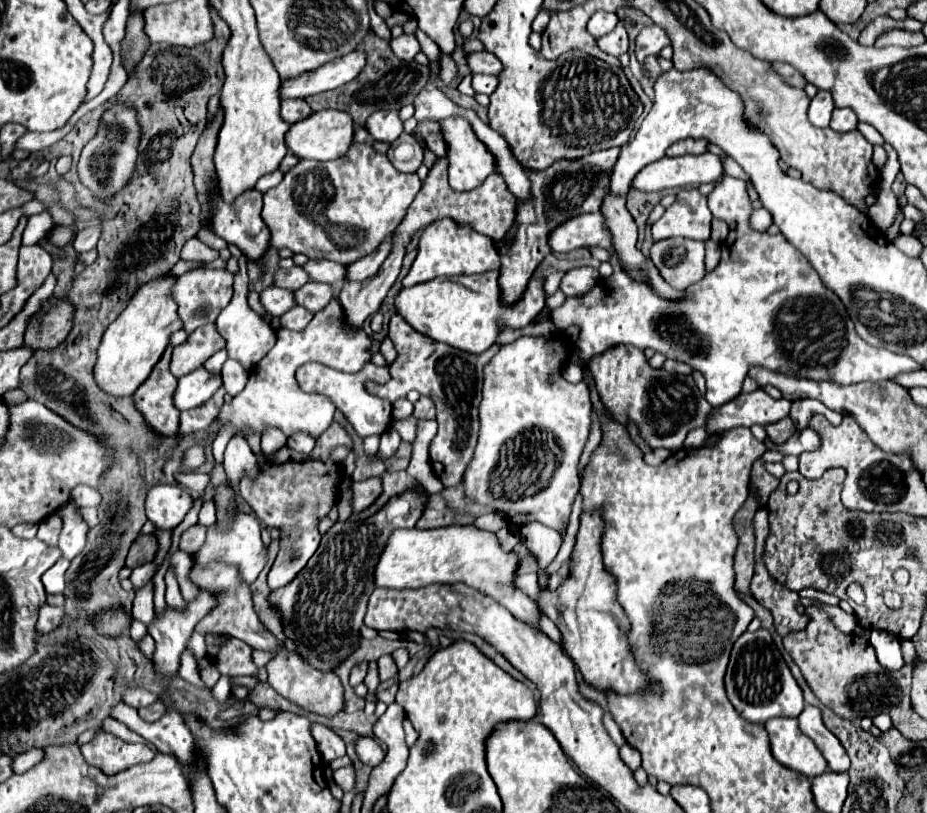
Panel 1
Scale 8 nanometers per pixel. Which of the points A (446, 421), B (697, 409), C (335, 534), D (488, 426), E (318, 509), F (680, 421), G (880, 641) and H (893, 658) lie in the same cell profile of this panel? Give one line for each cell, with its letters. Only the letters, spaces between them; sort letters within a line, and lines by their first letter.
A
B F
C
D
E
G H

